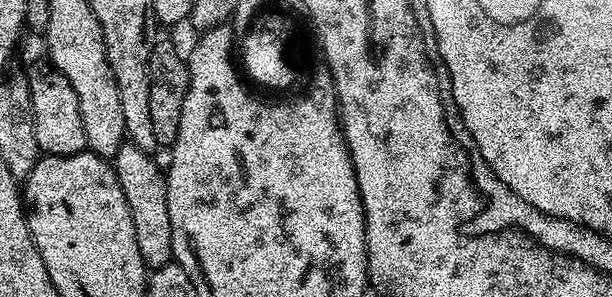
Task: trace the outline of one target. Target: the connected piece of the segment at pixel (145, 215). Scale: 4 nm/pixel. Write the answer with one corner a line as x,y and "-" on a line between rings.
125,141
118,149
116,158
111,160
112,170
118,177
118,185
122,185
126,205
130,205
130,217
134,221
134,238
138,241
138,253
142,253
142,261
148,269
173,262
170,205
166,201
168,181
161,164
159,167
152,158
149,152

